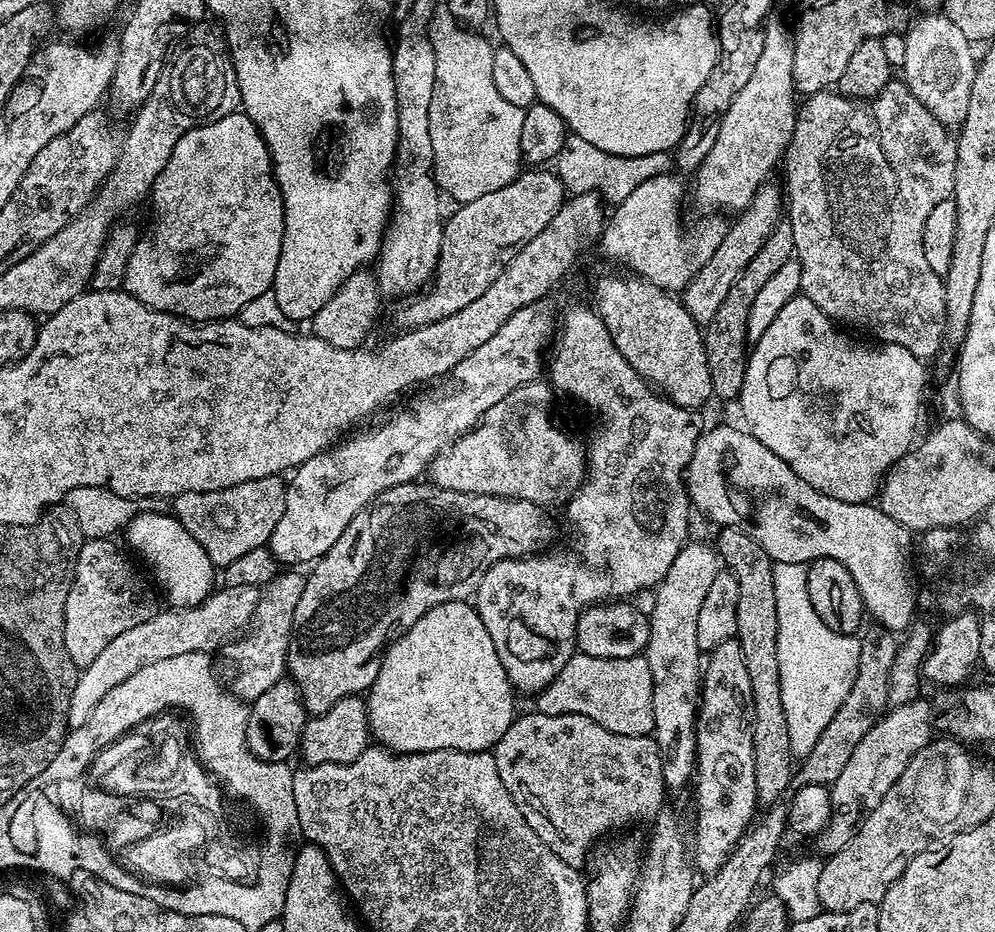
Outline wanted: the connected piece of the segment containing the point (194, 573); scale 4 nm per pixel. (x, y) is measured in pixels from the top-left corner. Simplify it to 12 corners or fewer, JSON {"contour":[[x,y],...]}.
{"contour":[[137,511],[128,544],[174,608],[198,606],[217,569],[175,515]]}

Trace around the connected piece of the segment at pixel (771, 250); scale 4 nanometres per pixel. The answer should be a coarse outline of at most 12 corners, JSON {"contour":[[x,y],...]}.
{"contour":[[782,222],[703,329],[713,395],[735,401],[745,384],[749,309],[793,259]]}

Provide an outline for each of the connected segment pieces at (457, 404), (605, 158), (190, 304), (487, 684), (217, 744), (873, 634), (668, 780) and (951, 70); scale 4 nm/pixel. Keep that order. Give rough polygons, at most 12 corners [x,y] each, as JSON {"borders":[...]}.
{"borders":[[[522,306],[441,388],[287,481],[267,548],[308,566],[374,497],[417,481],[510,390],[557,328]],[[569,133],[554,171],[571,195],[617,204],[673,167],[669,151],[614,155]],[[237,110],[174,146],[123,291],[193,322],[275,285],[284,199]],[[475,607],[384,649],[368,731],[397,754],[487,752],[517,715]],[[213,657],[142,666],[71,729],[88,760],[174,703],[195,712],[202,764],[258,802],[294,796],[293,769],[246,746],[248,708]],[[898,636],[859,637],[858,674],[793,789],[832,785],[889,711]],[[689,542],[654,589],[646,655],[664,787],[696,774],[698,613],[722,561]],[[939,11],[903,35],[905,86],[938,122],[959,126],[978,63]]]}

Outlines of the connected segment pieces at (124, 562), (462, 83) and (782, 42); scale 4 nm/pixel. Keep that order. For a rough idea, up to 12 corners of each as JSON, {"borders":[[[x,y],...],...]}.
{"borders":[[[108,538],[85,539],[66,598],[66,650],[94,662],[158,611]],[[434,10],[430,142],[457,205],[510,186],[520,121],[494,47]],[[794,36],[762,54],[694,172],[704,210],[747,208],[788,151]]]}

